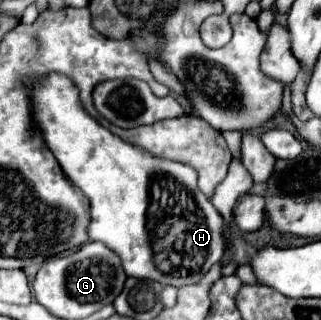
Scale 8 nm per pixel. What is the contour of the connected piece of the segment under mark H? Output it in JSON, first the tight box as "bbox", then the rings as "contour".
{"bbox":[31,73,225,287],"contour":[[[51,73],[43,83],[31,87],[33,121],[43,133],[47,147],[59,161],[63,173],[89,197],[91,223],[87,227],[89,241],[99,241],[113,249],[123,263],[127,277],[155,281],[161,285],[183,287],[199,283],[207,271],[221,261],[225,253],[223,217],[197,187],[197,173],[181,163],[157,159],[147,151],[125,143],[109,129],[101,127],[81,107],[79,91],[65,75]]]}

